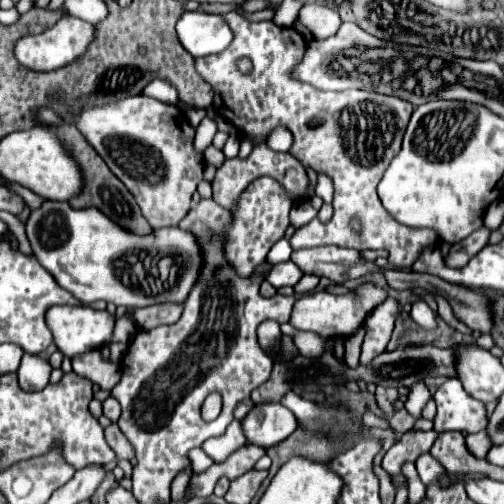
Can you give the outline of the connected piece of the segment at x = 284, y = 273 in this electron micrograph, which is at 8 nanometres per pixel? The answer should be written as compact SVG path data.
M288 260L288 262L276 264L276 266L272 268L272 272L268 274L266 280L268 280L272 286L296 286L296 282L298 282L302 276L304 276L304 272L302 272L292 260Z

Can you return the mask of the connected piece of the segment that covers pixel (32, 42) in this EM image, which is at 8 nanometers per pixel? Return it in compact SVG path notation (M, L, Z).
M64 16L50 30L44 30L42 34L20 38L16 44L16 58L20 60L20 64L24 64L32 70L38 70L38 72L56 70L56 68L66 66L68 62L76 60L80 54L84 54L84 50L92 42L92 38L94 38L92 24L88 24L80 18L74 18L74 16Z

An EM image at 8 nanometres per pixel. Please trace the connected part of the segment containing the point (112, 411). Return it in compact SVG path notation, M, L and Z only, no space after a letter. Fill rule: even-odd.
M110 396L108 400L104 400L104 414L106 414L112 422L118 420L118 416L120 416L120 404L118 404L116 398Z

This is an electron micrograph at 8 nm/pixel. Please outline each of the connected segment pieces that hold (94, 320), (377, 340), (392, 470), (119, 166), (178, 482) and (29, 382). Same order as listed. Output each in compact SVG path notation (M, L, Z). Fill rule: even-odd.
M52 306L46 312L46 324L52 330L56 348L70 358L110 344L114 332L114 318L108 312L98 312L92 310L90 306Z
M388 298L384 304L380 304L366 320L366 334L362 342L362 354L360 362L368 364L376 354L382 354L386 350L386 344L392 336L392 326L398 318L400 306L396 298Z
M408 430L384 456L382 468L388 474L398 474L404 462L416 462L416 458L420 454L430 452L434 440L436 440L438 432L430 430L430 432L422 432L422 430Z
M144 94L124 98L120 102L110 102L100 108L82 110L76 118L76 126L86 136L86 140L94 146L94 150L104 158L112 174L124 182L124 186L136 198L142 216L148 220L152 228L176 226L192 206L192 194L202 180L202 154L194 150L194 134L196 128L188 122L186 114L172 104L164 104L160 100L148 98Z
M190 466L184 471L180 472L171 484L171 499L174 501L182 501L185 497L185 492L190 478L193 474L193 468Z
M24 354L20 368L18 368L18 380L20 380L20 388L24 392L40 392L44 390L44 386L50 380L50 372L52 366L42 360L36 354Z

